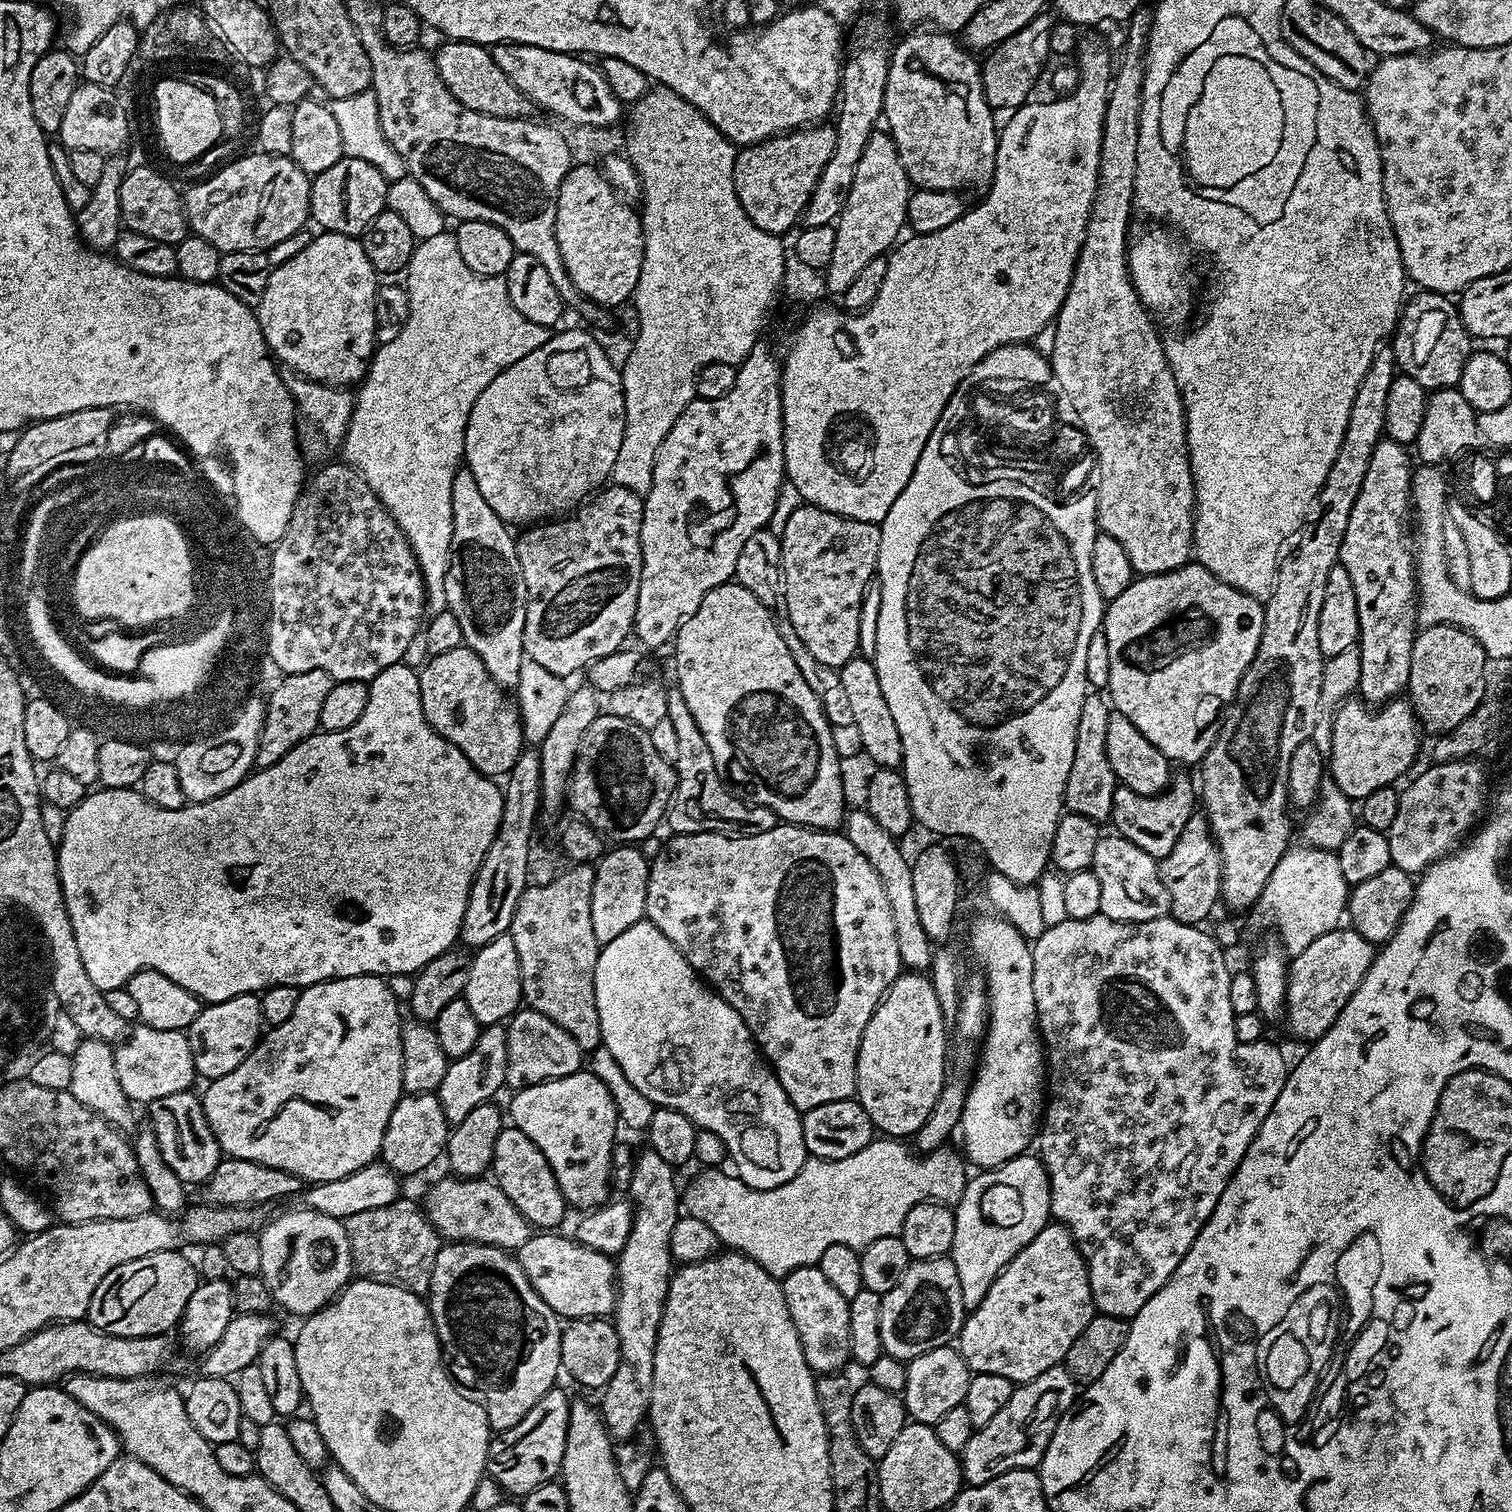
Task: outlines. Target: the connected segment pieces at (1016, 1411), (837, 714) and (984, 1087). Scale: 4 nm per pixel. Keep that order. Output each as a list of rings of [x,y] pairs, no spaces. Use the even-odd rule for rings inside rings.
[[[1056,1365],[1029,1383],[1017,1385],[1010,1402],[1002,1406],[986,1426],[977,1429],[961,1453],[961,1473],[970,1484],[984,1485],[1016,1468],[1035,1469],[1045,1456],[1062,1416],[1078,1398],[1078,1385],[1068,1369]]]
[[[762,531],[750,534],[746,546],[742,546],[742,554],[738,554],[738,566],[736,567],[735,583],[741,584],[762,606],[766,606],[776,619],[778,634],[782,634],[782,642],[786,642],[786,650],[790,650],[790,658],[798,662],[798,670],[802,670],[802,678],[806,678],[806,686],[814,690],[814,694],[824,706],[824,713],[828,724],[832,727],[834,738],[834,750],[842,758],[848,756],[860,756],[862,752],[862,734],[858,734],[858,722],[854,722],[854,713],[850,711],[850,702],[846,699],[846,690],[842,690],[842,678],[839,671],[814,658],[810,650],[798,638],[798,630],[794,630],[794,622],[790,622],[790,610],[786,606],[784,597],[784,578],[780,566],[780,538],[770,531]]]
[[[991,915],[978,917],[968,932],[988,993],[988,1026],[958,1129],[964,1135],[963,1155],[980,1170],[1025,1155],[1046,1107],[1046,1053],[1036,1023],[1032,944],[1003,916]]]

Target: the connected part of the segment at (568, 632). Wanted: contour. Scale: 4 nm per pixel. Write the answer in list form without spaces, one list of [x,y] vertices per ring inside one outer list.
[[[612,484],[599,489],[587,502],[579,505],[571,514],[563,518],[553,519],[551,522],[540,522],[535,526],[523,529],[521,536],[515,537],[518,562],[522,566],[522,578],[526,582],[528,591],[528,605],[526,606],[526,626],[524,627],[524,654],[525,657],[540,665],[546,666],[550,674],[572,678],[575,672],[583,673],[588,665],[595,660],[606,658],[606,654],[614,654],[625,647],[627,636],[631,637],[636,622],[636,607],[638,606],[638,586],[642,578],[642,518],[644,517],[644,502],[641,493],[634,490],[626,490],[622,486]]]

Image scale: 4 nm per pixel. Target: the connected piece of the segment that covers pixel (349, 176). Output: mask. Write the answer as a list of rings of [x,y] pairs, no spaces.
[[[343,155],[338,162],[334,162],[334,166],[330,166],[330,170],[322,170],[322,174],[311,177],[311,181],[310,220],[313,225],[317,224],[317,229],[360,238],[370,222],[374,222],[374,218],[378,218],[378,214],[385,212],[388,207],[387,190],[390,182],[382,174],[378,174],[378,170],[370,166],[370,162],[362,162],[362,158]]]

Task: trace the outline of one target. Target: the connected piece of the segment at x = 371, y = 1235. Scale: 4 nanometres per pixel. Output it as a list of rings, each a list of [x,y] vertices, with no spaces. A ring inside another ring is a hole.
[[[397,1198],[390,1206],[350,1214],[350,1218],[344,1220],[344,1229],[346,1238],[350,1238],[352,1266],[357,1277],[385,1280],[417,1294],[427,1293],[442,1237],[415,1199],[401,1204]]]

